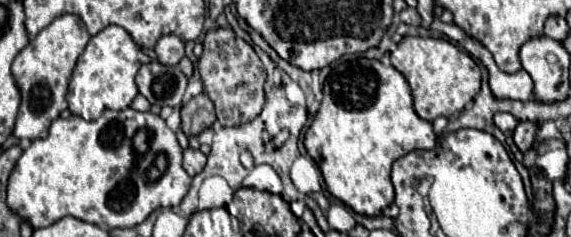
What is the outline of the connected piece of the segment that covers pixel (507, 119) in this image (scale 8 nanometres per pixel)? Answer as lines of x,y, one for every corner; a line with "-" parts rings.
497,113
497,115
495,115
495,125
497,125
503,133
507,133
507,131
515,131
515,127
519,125
519,121
517,121
513,115
509,115
509,113

